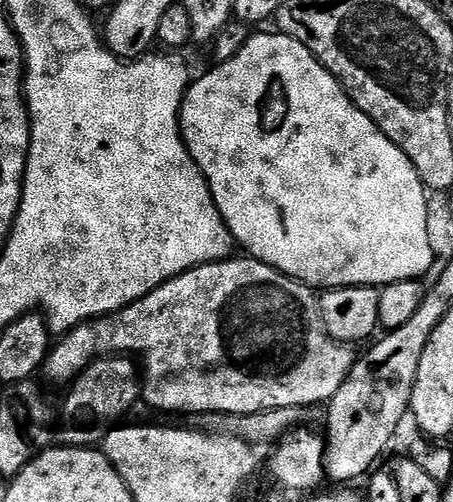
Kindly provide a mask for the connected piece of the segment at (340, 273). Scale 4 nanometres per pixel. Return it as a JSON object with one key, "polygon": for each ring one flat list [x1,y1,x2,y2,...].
{"polygon":[[281,31,262,32,251,35,246,41,246,45,240,50,240,54,236,54,230,60,224,60,215,63,211,72,206,72,202,77,195,79,191,83,190,88,186,92,186,97,182,103,182,141,186,143,186,149,192,154,192,158,196,162,196,166,200,166,200,170,204,174,204,178,208,182,208,186,212,190,212,198,216,202,216,210,220,210,220,214,226,223,226,229,229,230,233,243,243,248,247,257,253,258,272,266,278,272,283,272,285,276,291,276,293,280,298,280,302,284,308,284,315,290,329,290,331,288,355,288,356,286,385,286,392,282,400,282,401,280,418,280,429,270,434,264,434,248,430,245,430,208,426,205,426,196,428,197,428,189,423,184,422,179,416,174,416,166,412,166,412,162,408,162,408,158,404,154,404,150,400,150,400,146,396,146,388,137,381,132,376,126,376,122,372,122,372,118,368,118,368,114,364,114,355,104,350,101,350,96,342,88,342,84,325,66,317,60,317,58,304,47,301,42,291,36,283,36]]}

